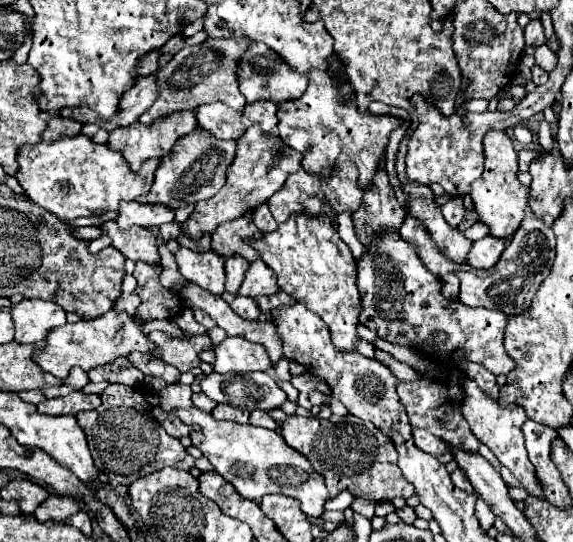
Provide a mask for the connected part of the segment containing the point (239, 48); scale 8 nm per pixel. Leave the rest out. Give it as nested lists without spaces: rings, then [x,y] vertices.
[[[231,36],[231,38],[221,38],[221,40],[207,38],[201,44],[185,46],[183,50],[179,50],[169,64],[159,68],[157,80],[159,80],[161,94],[157,102],[145,114],[141,114],[139,122],[151,124],[159,116],[179,112],[179,110],[189,110],[189,108],[195,110],[201,104],[217,102],[217,100],[231,106],[233,110],[243,110],[247,100],[239,92],[237,74],[239,74],[239,58],[243,58],[251,42],[253,42],[251,38],[243,38],[243,36]]]

